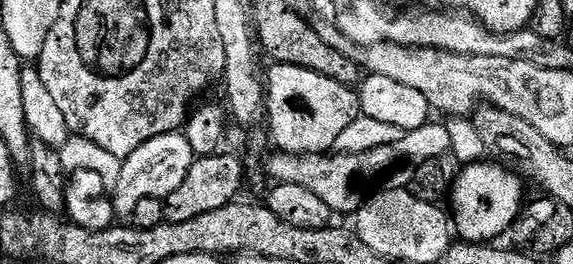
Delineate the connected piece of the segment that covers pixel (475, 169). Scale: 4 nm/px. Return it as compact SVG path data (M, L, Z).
M499 162L468 163L463 173L453 180L449 192L450 211L453 213L453 228L464 241L473 244L495 242L499 235L506 233L514 225L525 203L524 181L510 168Z

